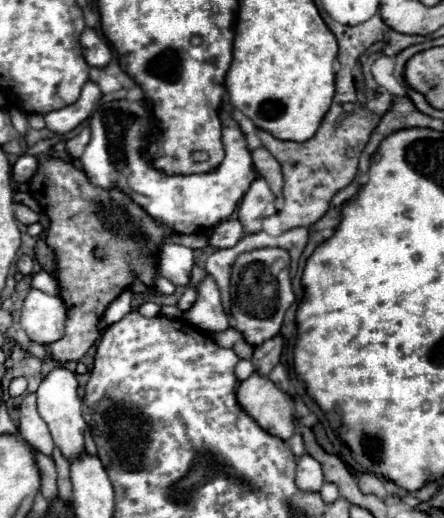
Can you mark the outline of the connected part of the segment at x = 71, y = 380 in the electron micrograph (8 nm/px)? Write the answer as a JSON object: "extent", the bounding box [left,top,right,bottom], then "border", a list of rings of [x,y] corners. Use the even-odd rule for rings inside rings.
{"extent":[38,368,86,460],"border":[[[66,368],[52,370],[40,384],[38,392],[38,412],[46,420],[50,434],[54,438],[54,444],[60,448],[66,460],[78,460],[84,454],[84,432],[86,422],[82,418],[82,400],[78,398],[78,382],[76,374]]]}

